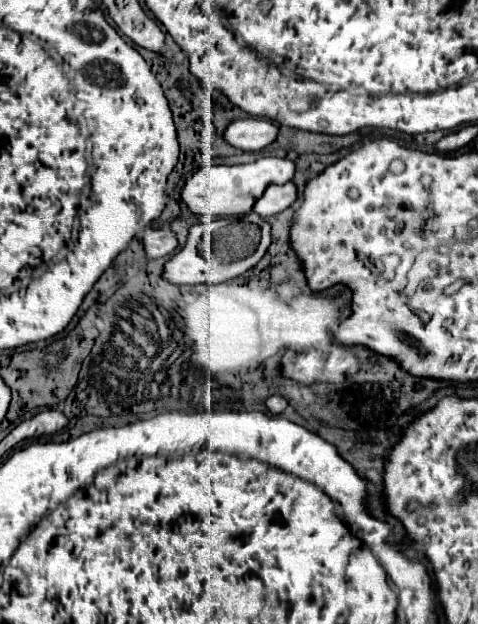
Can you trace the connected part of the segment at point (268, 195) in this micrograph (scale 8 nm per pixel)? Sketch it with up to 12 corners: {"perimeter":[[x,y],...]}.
{"perimeter":[[292,182],[270,186],[254,204],[266,218],[286,210],[296,200]]}

